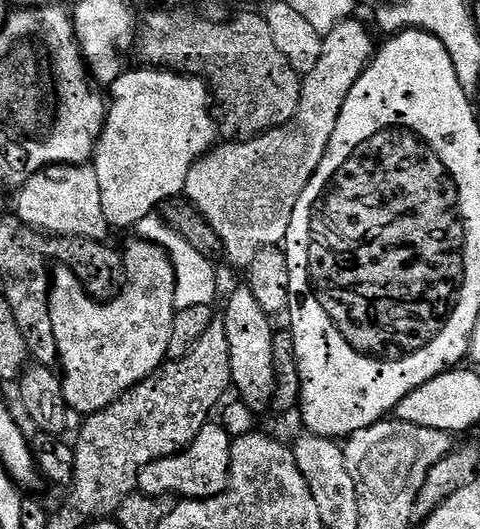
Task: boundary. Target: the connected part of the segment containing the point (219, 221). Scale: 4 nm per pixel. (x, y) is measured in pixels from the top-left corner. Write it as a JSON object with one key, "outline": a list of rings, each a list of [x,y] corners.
{"outline":[[[355,17],[342,19],[333,30],[324,34],[317,69],[302,76],[299,108],[288,123],[252,139],[227,141],[224,147],[216,146],[189,169],[189,177],[183,186],[186,202],[198,209],[205,221],[213,225],[213,229],[217,229],[217,237],[221,237],[223,242],[226,262],[231,262],[235,267],[250,268],[253,257],[262,247],[280,246],[287,238],[293,209],[297,209],[297,201],[301,201],[305,185],[309,185],[313,173],[317,173],[317,165],[321,165],[329,149],[329,137],[333,137],[333,129],[337,129],[337,117],[341,117],[345,97],[349,97],[349,89],[357,85],[361,73],[377,50],[377,43],[371,40],[366,25],[357,20]]]}

